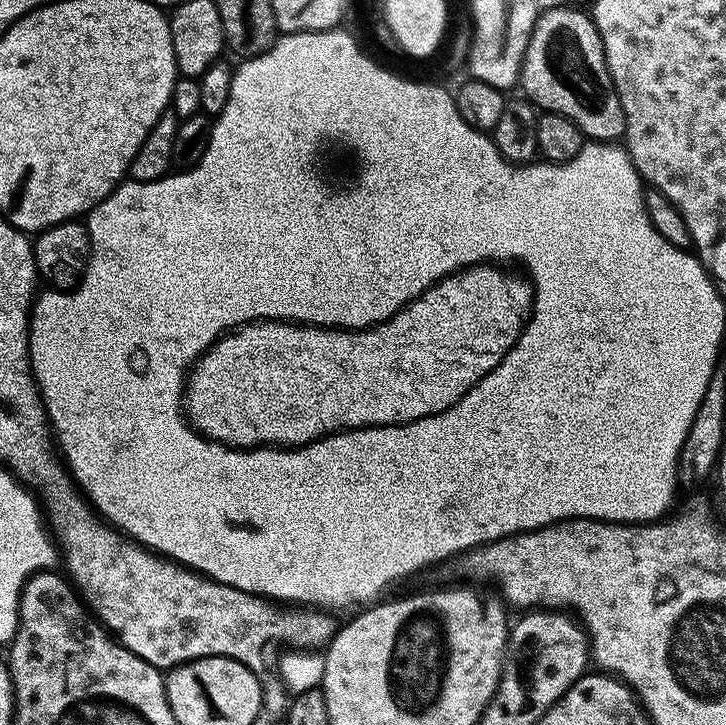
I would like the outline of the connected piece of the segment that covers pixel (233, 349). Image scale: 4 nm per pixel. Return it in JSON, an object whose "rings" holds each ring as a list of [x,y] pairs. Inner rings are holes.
{"rings":[[[484,262],[481,268],[475,266],[448,276],[441,284],[435,284],[426,294],[422,294],[416,301],[409,304],[394,318],[384,324],[377,324],[374,328],[363,330],[337,330],[334,328],[314,328],[302,324],[290,324],[279,320],[266,320],[255,324],[246,324],[223,336],[199,360],[186,380],[186,415],[188,423],[205,436],[207,440],[216,444],[225,444],[228,448],[241,450],[255,450],[258,448],[279,448],[291,450],[305,448],[307,444],[316,444],[328,436],[337,436],[340,432],[356,432],[359,428],[394,428],[397,424],[413,424],[431,416],[442,414],[450,410],[482,378],[486,378],[500,363],[514,350],[520,340],[528,321],[532,319],[534,311],[534,288],[531,283],[523,280],[525,277],[519,271],[507,272],[504,268],[495,268],[495,263]]]}

